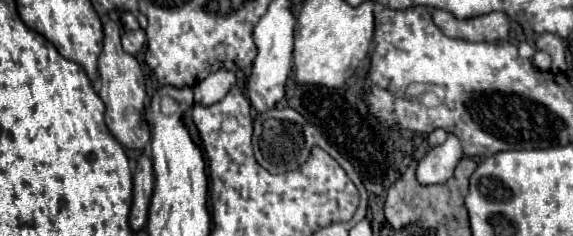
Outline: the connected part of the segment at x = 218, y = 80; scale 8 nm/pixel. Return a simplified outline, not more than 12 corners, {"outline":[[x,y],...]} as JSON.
{"outline":[[218,70],[194,86],[194,102],[216,104],[228,94],[234,72]]}

